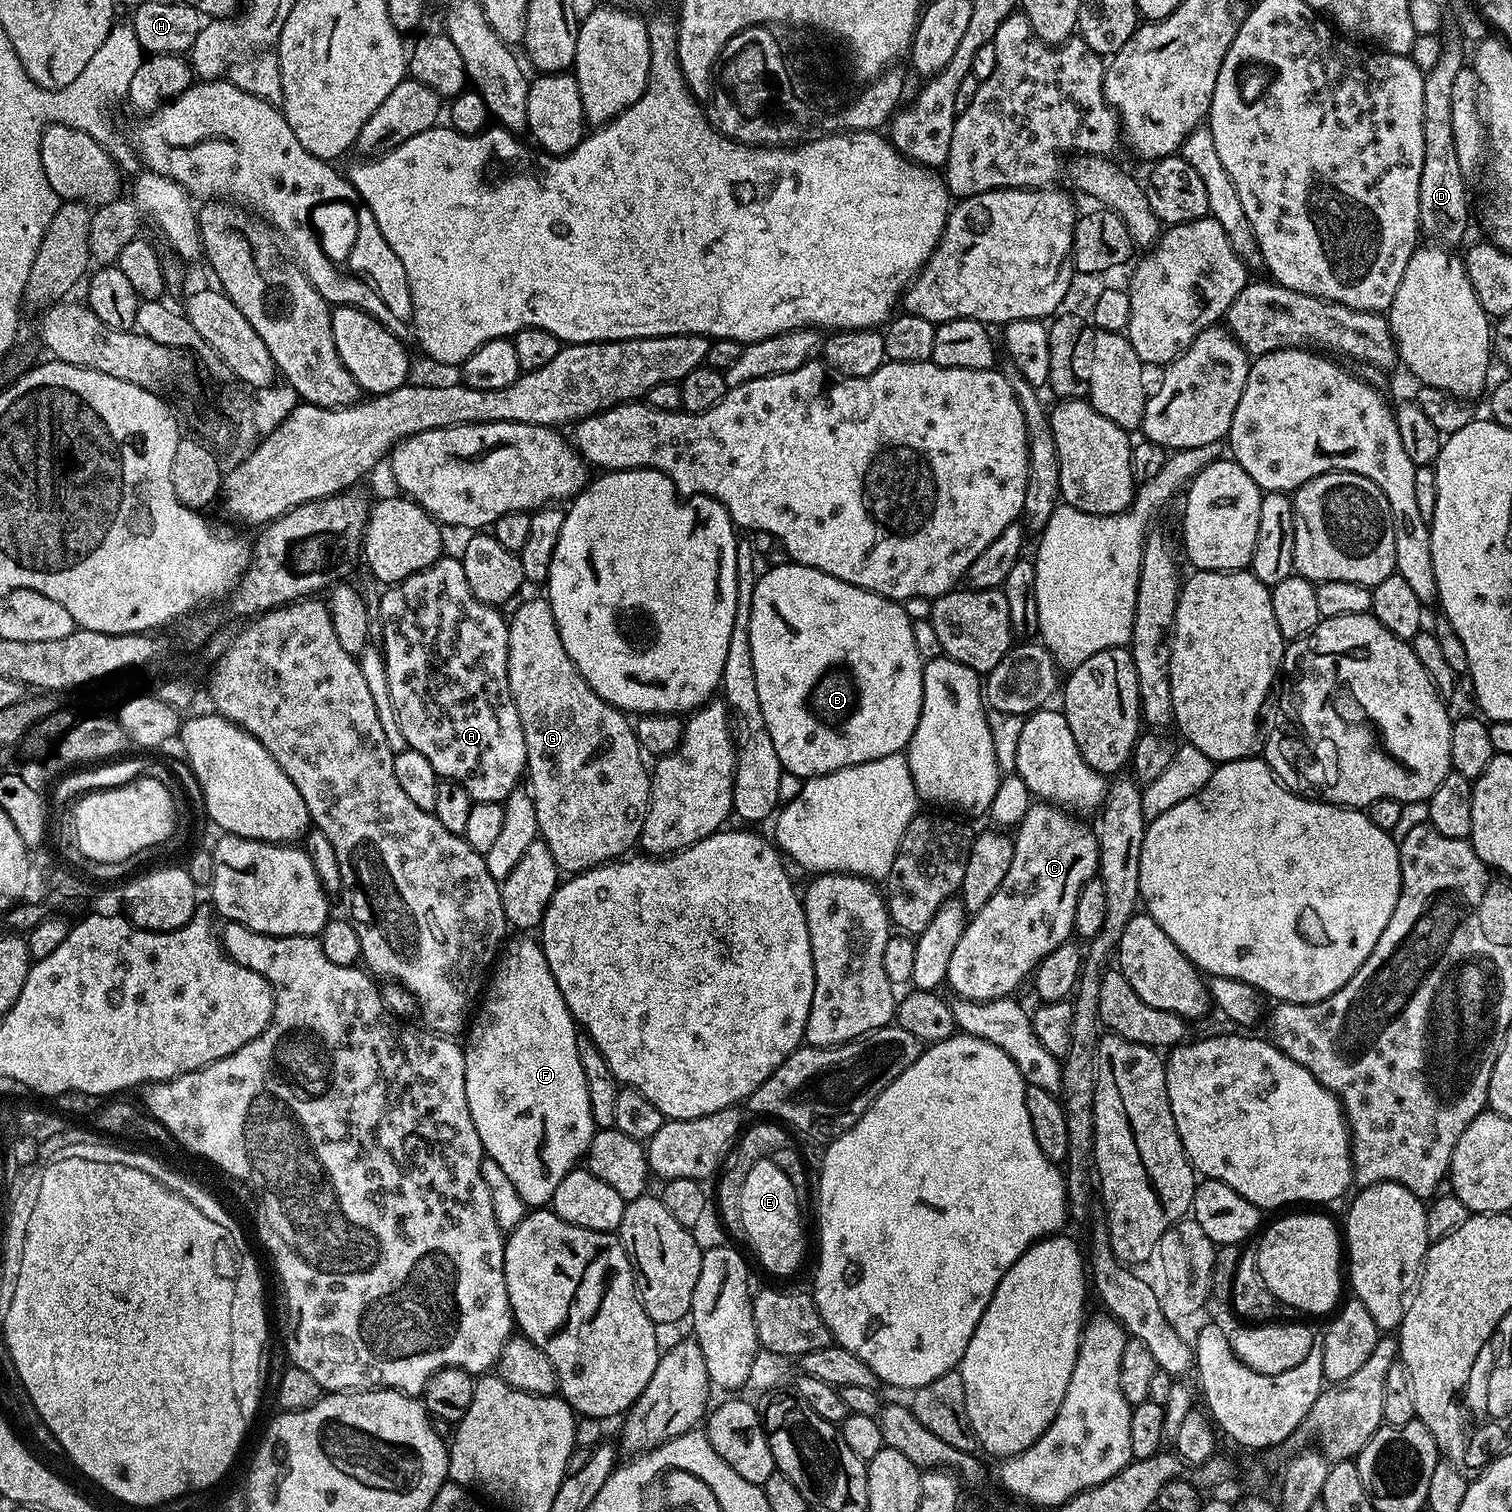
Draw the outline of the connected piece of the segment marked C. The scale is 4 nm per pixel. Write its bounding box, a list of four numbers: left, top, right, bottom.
[946,802,1100,1002]

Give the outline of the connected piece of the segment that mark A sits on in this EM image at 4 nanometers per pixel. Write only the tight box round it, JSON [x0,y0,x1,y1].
[378,554,528,804]

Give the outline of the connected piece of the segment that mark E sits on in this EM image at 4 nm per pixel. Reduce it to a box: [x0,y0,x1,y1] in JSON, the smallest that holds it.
[742,1158,804,1276]

